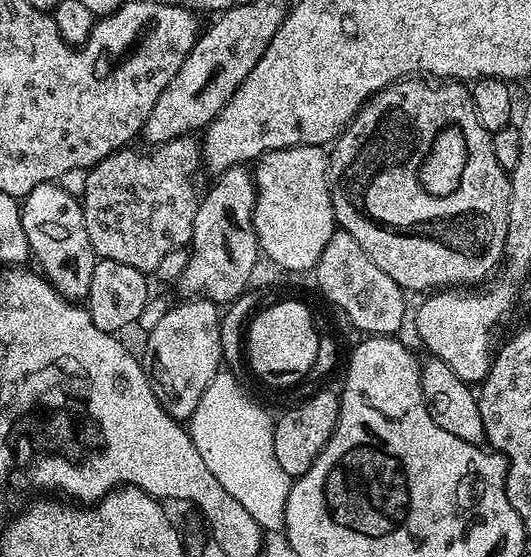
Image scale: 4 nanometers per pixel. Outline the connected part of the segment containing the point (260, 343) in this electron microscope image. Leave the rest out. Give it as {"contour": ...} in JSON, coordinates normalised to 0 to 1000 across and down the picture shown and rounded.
{"contour":[[[561,539],[503,544],[492,557],[478,560],[461,594],[460,639],[467,661],[501,689],[518,689],[524,697],[559,691],[591,666],[601,601],[603,591],[591,583],[591,567],[580,548]]]}

